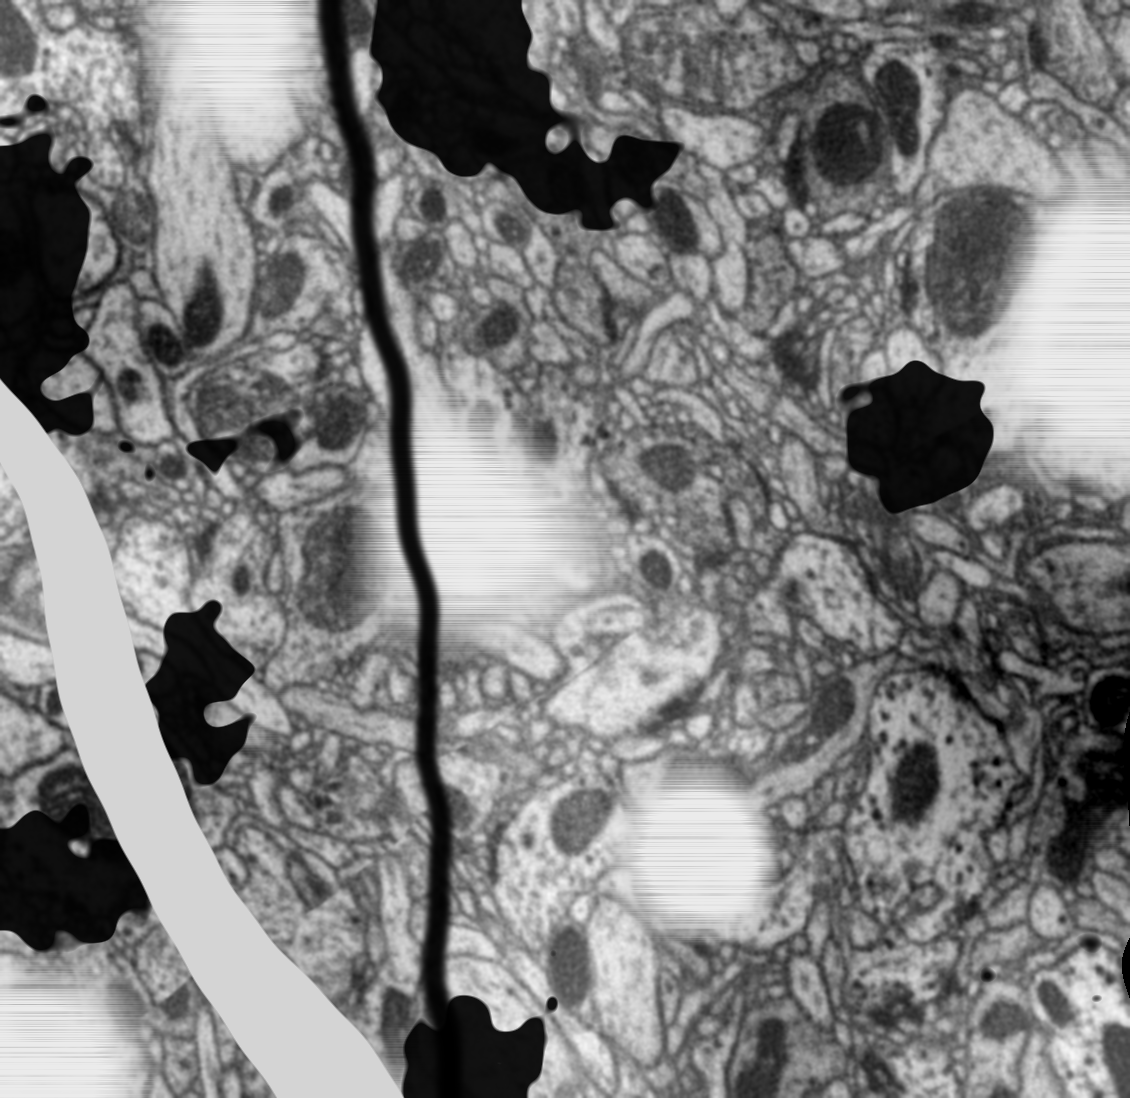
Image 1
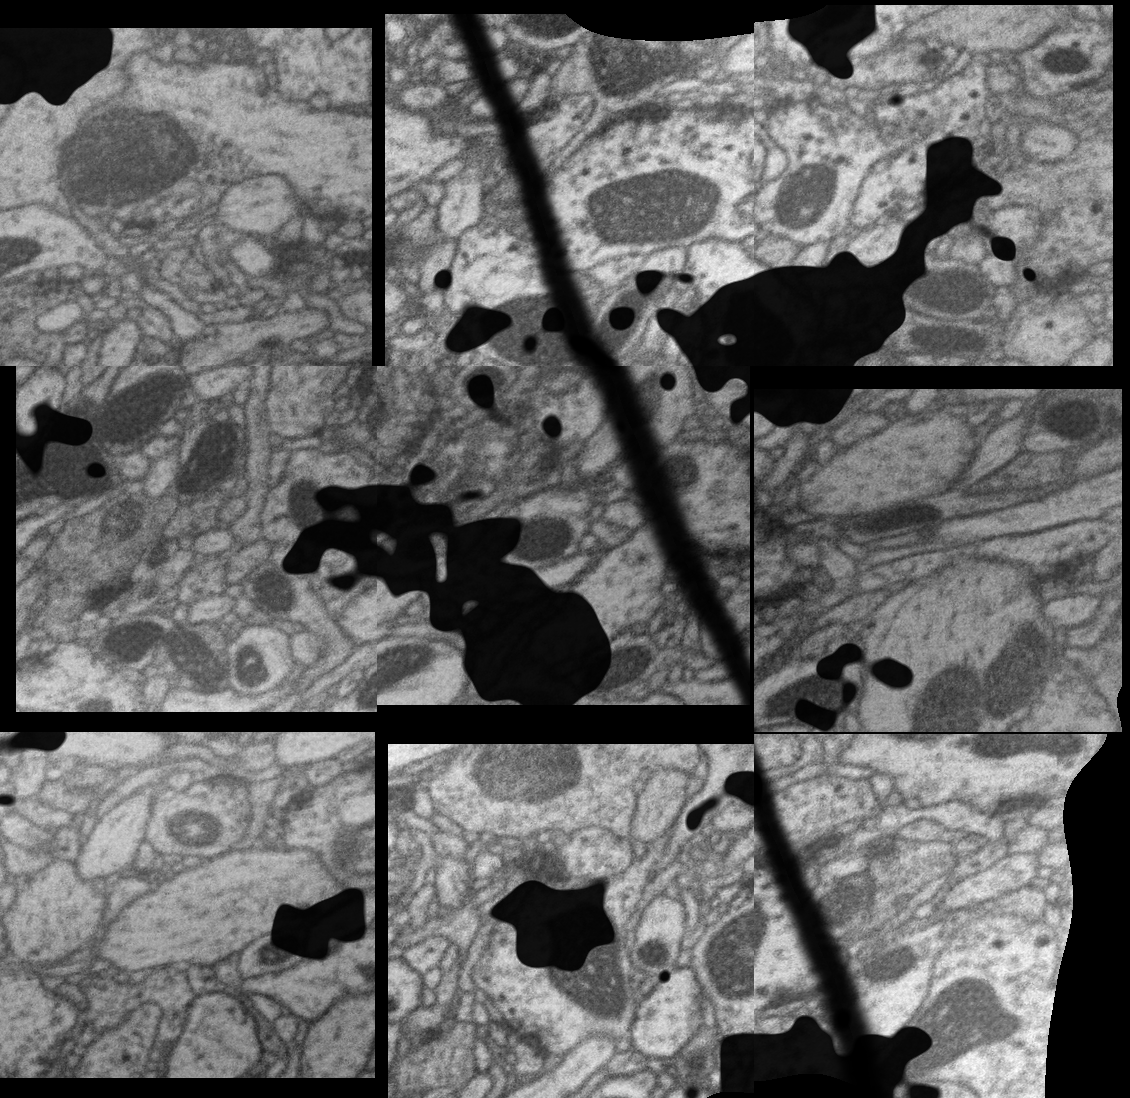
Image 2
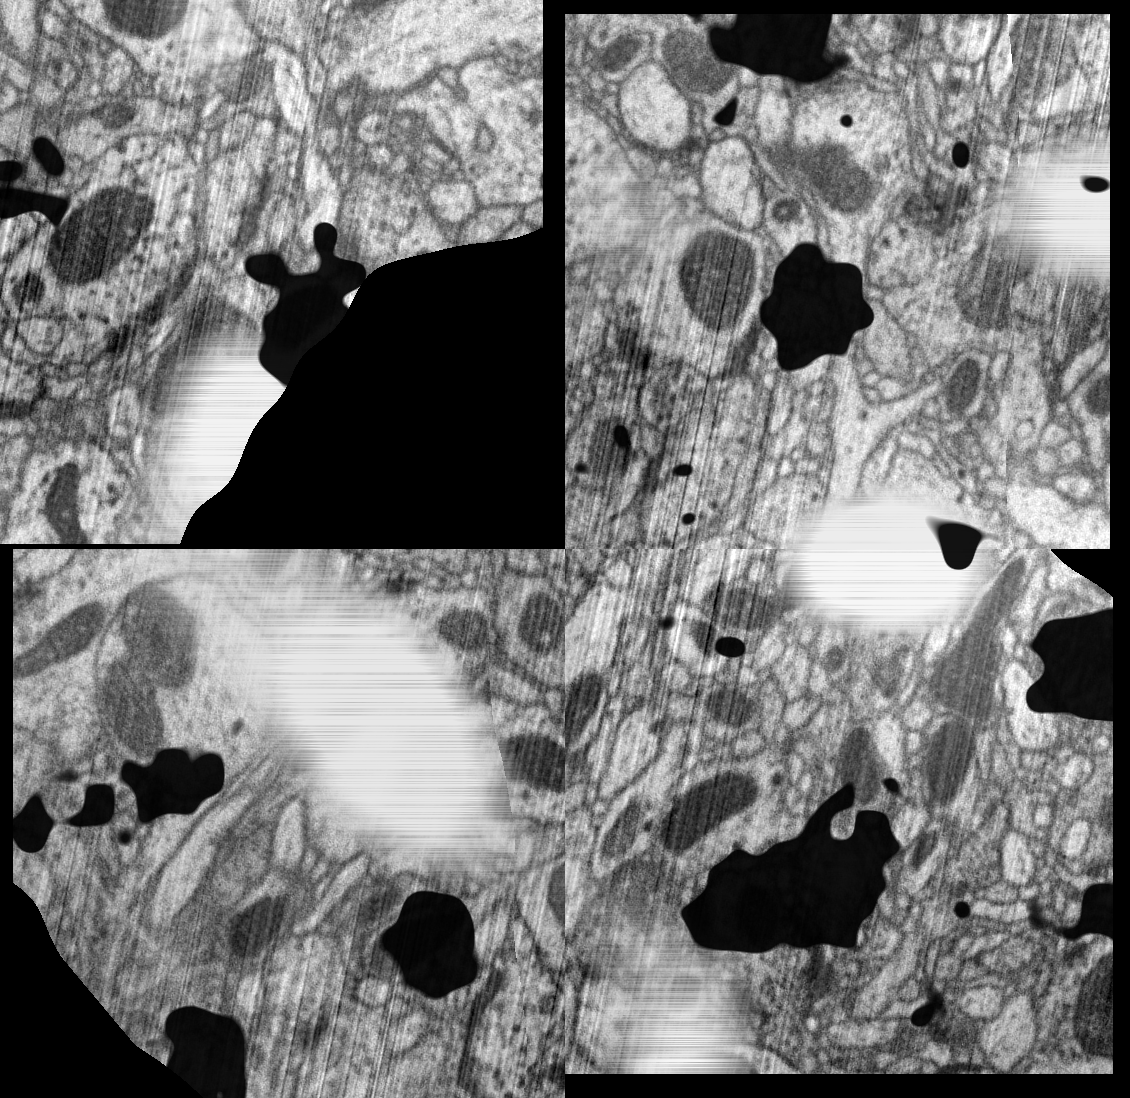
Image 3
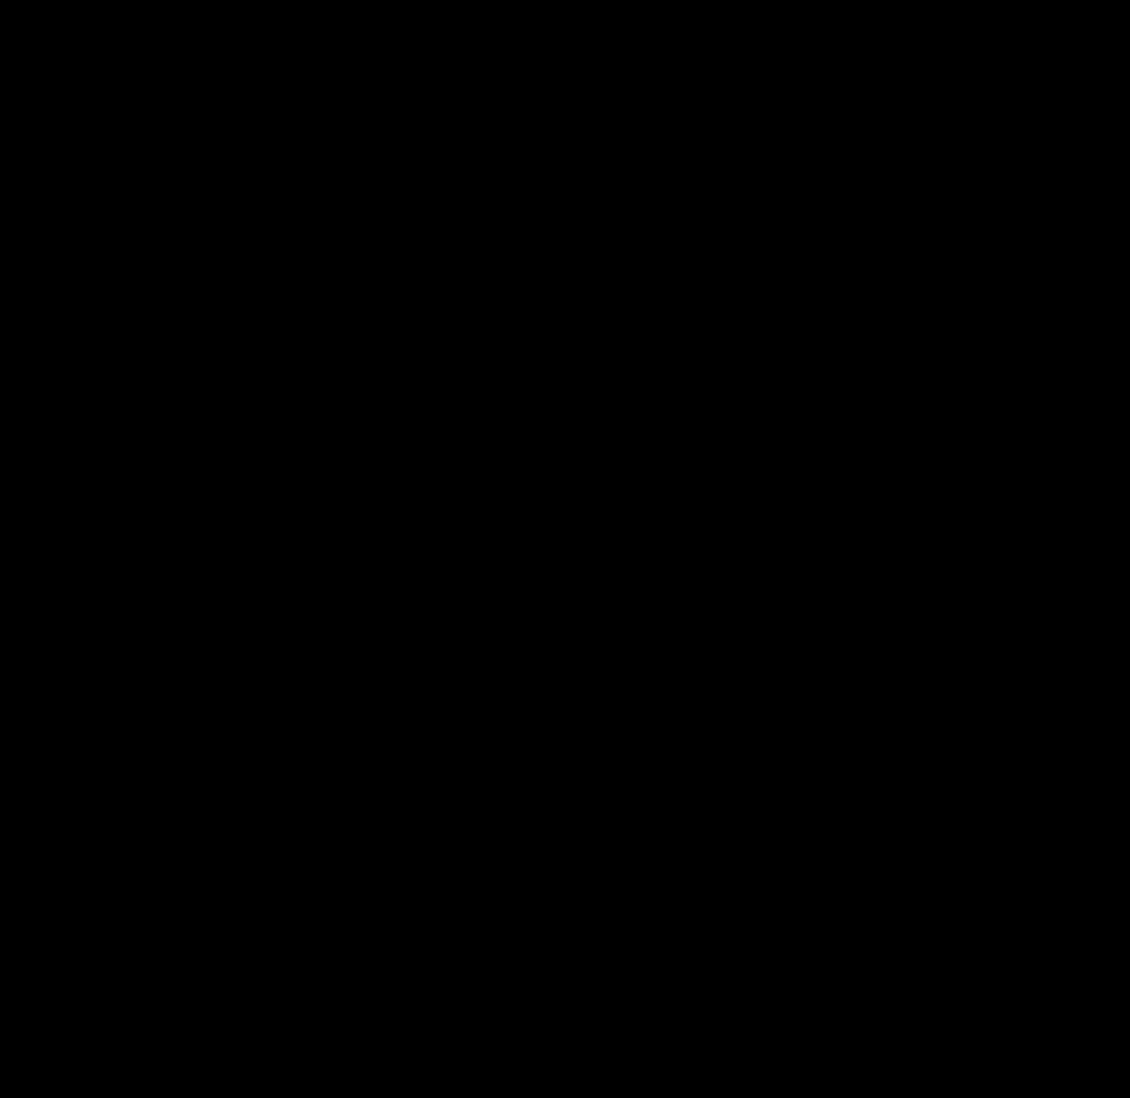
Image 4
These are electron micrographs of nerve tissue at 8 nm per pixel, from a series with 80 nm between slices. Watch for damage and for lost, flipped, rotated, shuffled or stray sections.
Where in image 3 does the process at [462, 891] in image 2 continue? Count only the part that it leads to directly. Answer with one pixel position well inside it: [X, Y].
[997, 162]

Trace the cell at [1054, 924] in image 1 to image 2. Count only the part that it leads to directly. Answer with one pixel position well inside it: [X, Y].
[753, 53]

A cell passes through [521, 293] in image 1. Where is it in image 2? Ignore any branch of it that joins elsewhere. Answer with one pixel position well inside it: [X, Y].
[240, 565]

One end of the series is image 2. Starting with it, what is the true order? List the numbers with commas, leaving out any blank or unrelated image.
2, 3, 1

